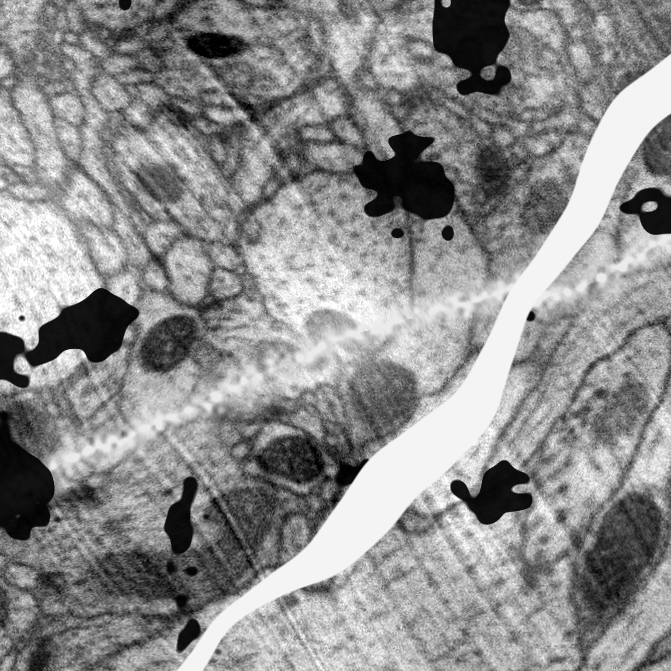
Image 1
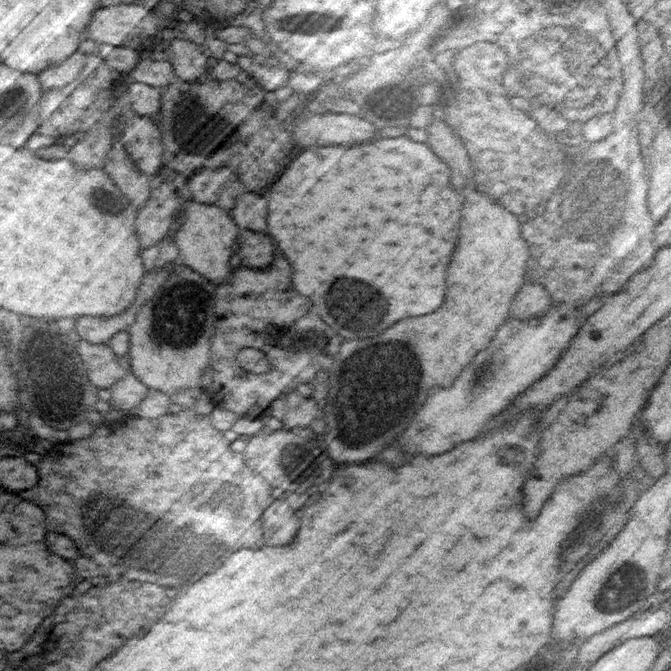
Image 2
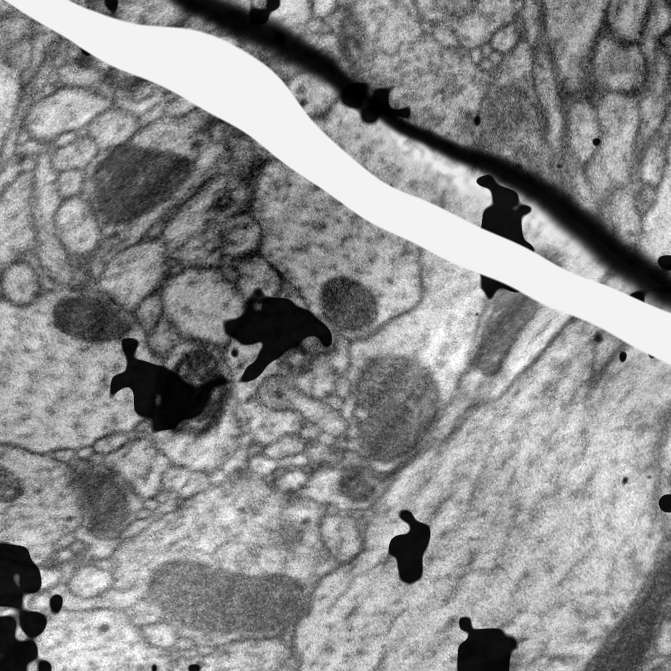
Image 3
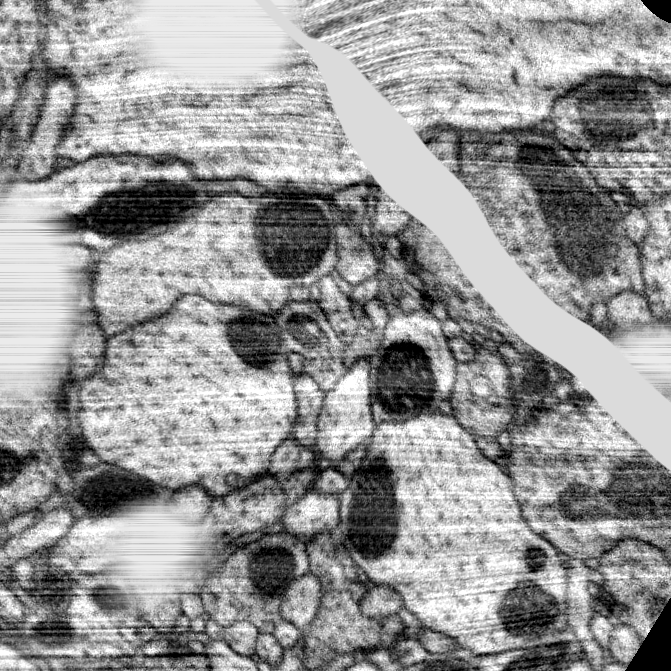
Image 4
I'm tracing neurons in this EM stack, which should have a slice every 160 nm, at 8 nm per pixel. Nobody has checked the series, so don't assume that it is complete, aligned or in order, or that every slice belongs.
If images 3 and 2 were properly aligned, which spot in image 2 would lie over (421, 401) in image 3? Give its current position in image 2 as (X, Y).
(389, 404)

